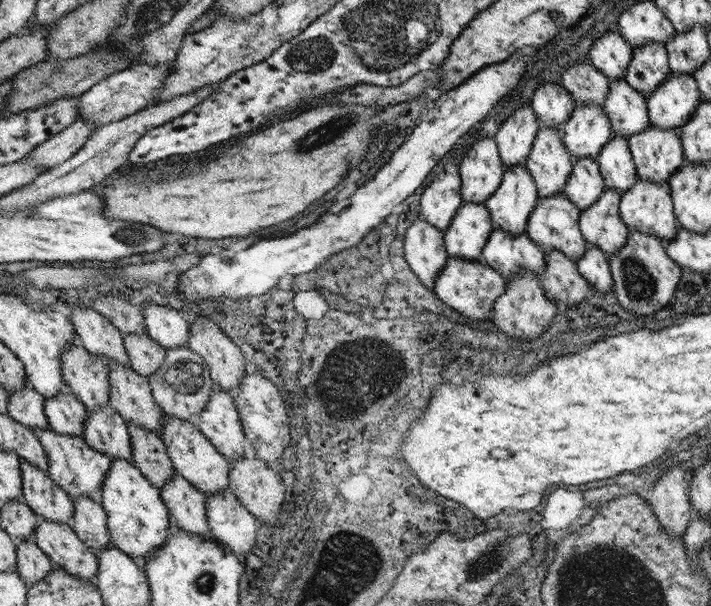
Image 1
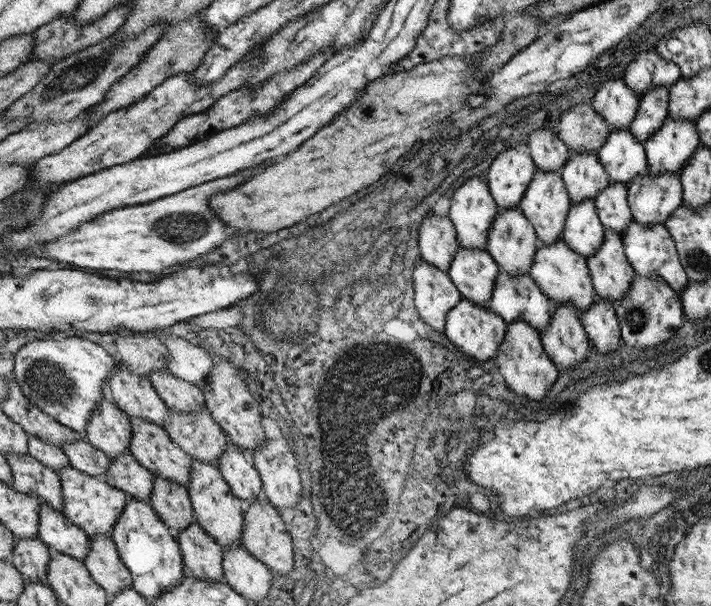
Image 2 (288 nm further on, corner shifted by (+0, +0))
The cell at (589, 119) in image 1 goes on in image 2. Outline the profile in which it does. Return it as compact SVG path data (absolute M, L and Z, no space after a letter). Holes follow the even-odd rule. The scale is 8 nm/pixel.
M571 152L567 164L559 170L567 196L573 204L595 200L609 186L609 176L595 152Z

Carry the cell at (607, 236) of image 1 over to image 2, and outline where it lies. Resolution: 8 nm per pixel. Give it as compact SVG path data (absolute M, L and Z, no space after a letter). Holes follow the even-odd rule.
M605 228L603 244L599 246L599 250L593 256L587 256L587 268L589 268L591 284L593 284L593 290L595 290L597 298L605 298L611 304L615 304L617 300L621 300L627 294L627 290L631 288L631 282L635 278L635 270L629 264L625 248L623 248L623 238L613 228Z

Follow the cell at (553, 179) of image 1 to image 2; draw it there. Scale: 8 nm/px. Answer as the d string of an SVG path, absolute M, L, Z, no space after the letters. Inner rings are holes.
M537 170L535 180L531 180L517 208L527 212L527 220L535 224L535 232L539 232L541 244L553 244L561 240L567 212L571 210L571 200L567 196L561 174L551 170Z

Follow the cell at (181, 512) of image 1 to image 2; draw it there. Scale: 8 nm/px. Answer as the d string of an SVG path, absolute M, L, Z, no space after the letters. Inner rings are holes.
M195 520L183 532L177 532L177 540L183 550L183 564L187 566L189 576L225 582L223 548L207 532L203 532Z

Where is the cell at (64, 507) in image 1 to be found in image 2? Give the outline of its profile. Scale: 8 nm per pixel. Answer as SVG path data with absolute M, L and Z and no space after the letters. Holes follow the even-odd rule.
M45 500L41 502L41 512L39 512L37 540L47 544L47 548L51 552L61 552L61 554L73 556L81 562L91 552L87 532L79 530L79 526L75 526L75 522L71 522L59 510L51 508Z

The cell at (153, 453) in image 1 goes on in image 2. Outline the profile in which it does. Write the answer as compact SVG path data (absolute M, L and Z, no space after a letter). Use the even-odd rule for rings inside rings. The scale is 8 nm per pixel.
M153 478L149 506L173 532L183 532L195 518L189 492L167 478Z

